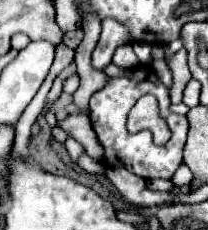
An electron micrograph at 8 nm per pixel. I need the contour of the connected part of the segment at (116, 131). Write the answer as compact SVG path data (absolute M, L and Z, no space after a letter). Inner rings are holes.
M137 66L133 68L131 76L115 76L109 78L105 88L101 88L99 92L95 92L91 96L89 102L89 118L93 124L93 130L99 138L99 142L105 148L105 164L109 166L125 166L129 172L149 180L149 178L171 178L175 174L175 170L183 164L183 144L185 144L185 136L187 136L187 128L189 122L185 116L173 114L171 112L171 100L169 100L169 88L163 86L163 82L157 78L157 74L153 72L153 68L149 66ZM143 94L155 94L161 106L161 116L165 118L165 122L169 124L173 136L167 144L163 146L155 146L153 138L149 132L137 132L137 134L129 134L125 128L125 120L129 110L133 108L133 104L143 96Z

